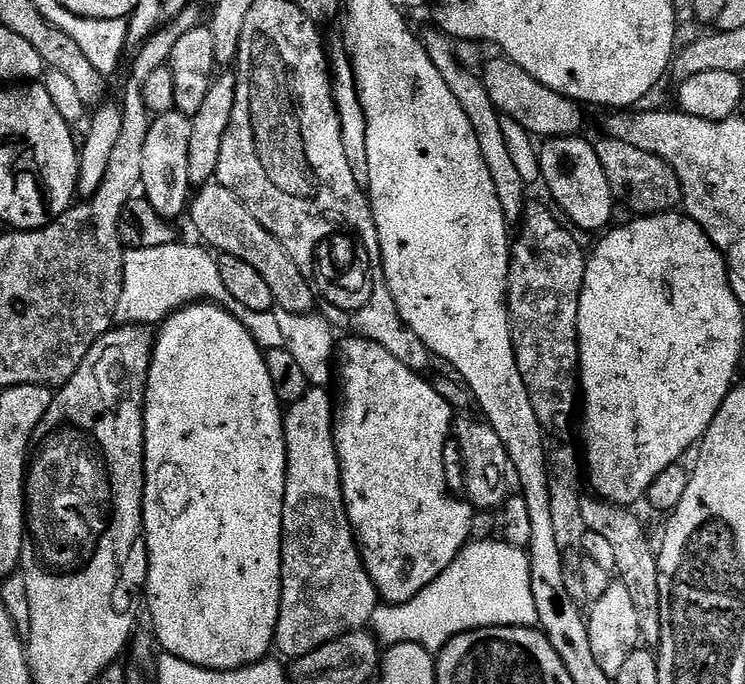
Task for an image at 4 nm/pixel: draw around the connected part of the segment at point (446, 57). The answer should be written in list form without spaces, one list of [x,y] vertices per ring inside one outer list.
[[[433,28],[433,30],[428,31],[425,36],[422,36],[422,43],[427,51],[427,56],[434,64],[435,69],[438,70],[438,74],[442,76],[446,86],[450,87],[474,128],[475,136],[479,142],[479,150],[482,152],[483,160],[490,170],[491,181],[494,182],[495,194],[498,195],[498,202],[502,205],[504,216],[510,224],[517,223],[523,217],[523,211],[526,207],[526,201],[524,201],[526,185],[516,171],[510,154],[508,154],[508,148],[504,144],[504,136],[502,136],[502,130],[499,126],[500,116],[493,102],[491,102],[487,90],[485,90],[483,79],[477,73],[474,75],[466,70],[458,62],[454,54],[453,47],[455,45],[453,41],[439,29]]]

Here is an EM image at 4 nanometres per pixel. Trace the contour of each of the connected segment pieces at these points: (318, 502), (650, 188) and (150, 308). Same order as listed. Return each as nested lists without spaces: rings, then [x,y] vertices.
[[[309,387],[308,393],[298,402],[294,402],[287,409],[284,417],[284,437],[288,447],[288,473],[284,483],[284,509],[282,510],[282,574],[280,575],[280,613],[278,614],[278,626],[276,627],[277,649],[288,655],[288,658],[305,656],[314,650],[318,650],[326,642],[345,636],[348,632],[361,631],[369,623],[378,605],[378,593],[372,580],[364,569],[364,561],[360,559],[360,549],[356,546],[356,538],[352,535],[352,527],[348,521],[348,511],[344,508],[344,491],[340,485],[340,461],[336,457],[336,443],[334,441],[334,400],[328,397],[327,387]]]
[[[604,138],[596,144],[598,162],[606,170],[607,181],[613,199],[628,206],[635,215],[661,215],[673,211],[683,199],[680,184],[676,180],[672,167],[665,160],[659,160],[654,154],[626,146],[626,142]]]
[[[171,244],[129,249],[124,255],[122,291],[113,319],[127,327],[156,326],[195,301],[225,303],[229,297],[222,284],[217,257],[209,249],[198,246]]]

